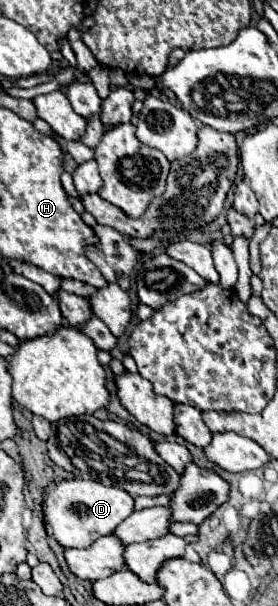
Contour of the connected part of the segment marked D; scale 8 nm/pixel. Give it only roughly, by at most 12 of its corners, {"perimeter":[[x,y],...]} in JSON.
{"perimeter":[[64,479],[44,519],[62,547],[88,547],[134,511],[134,497]]}

